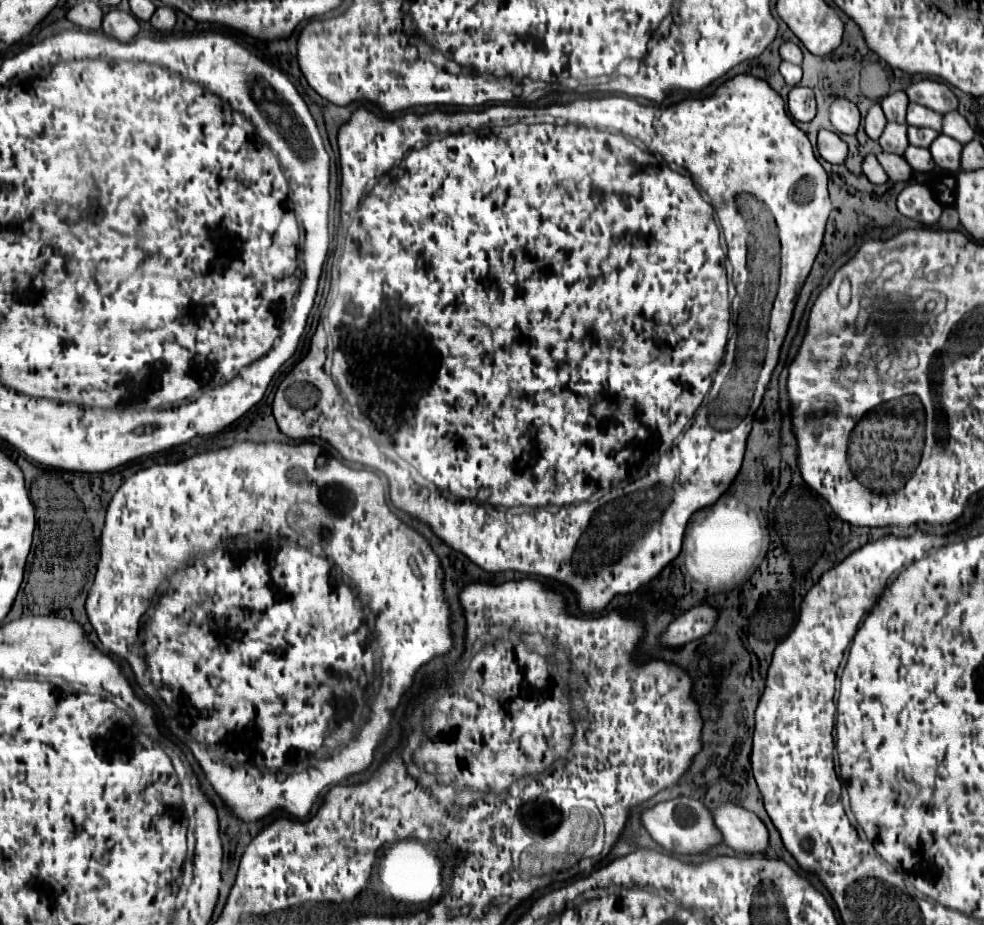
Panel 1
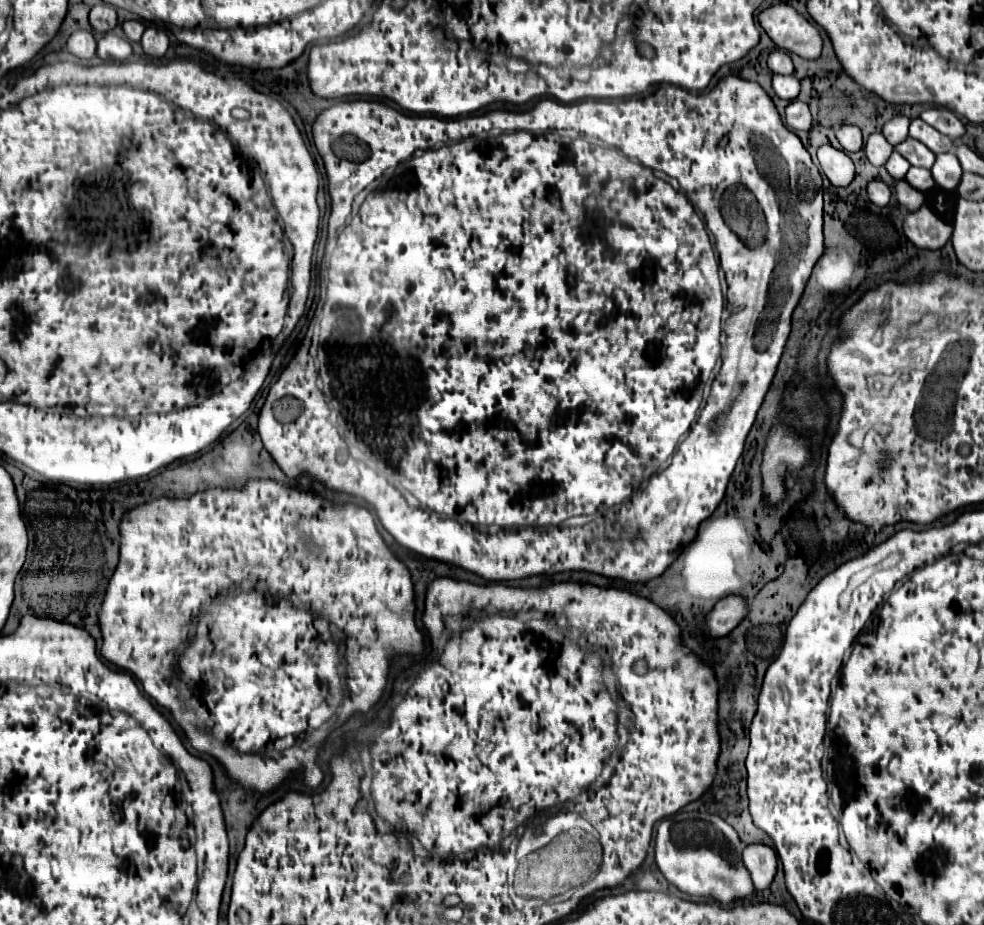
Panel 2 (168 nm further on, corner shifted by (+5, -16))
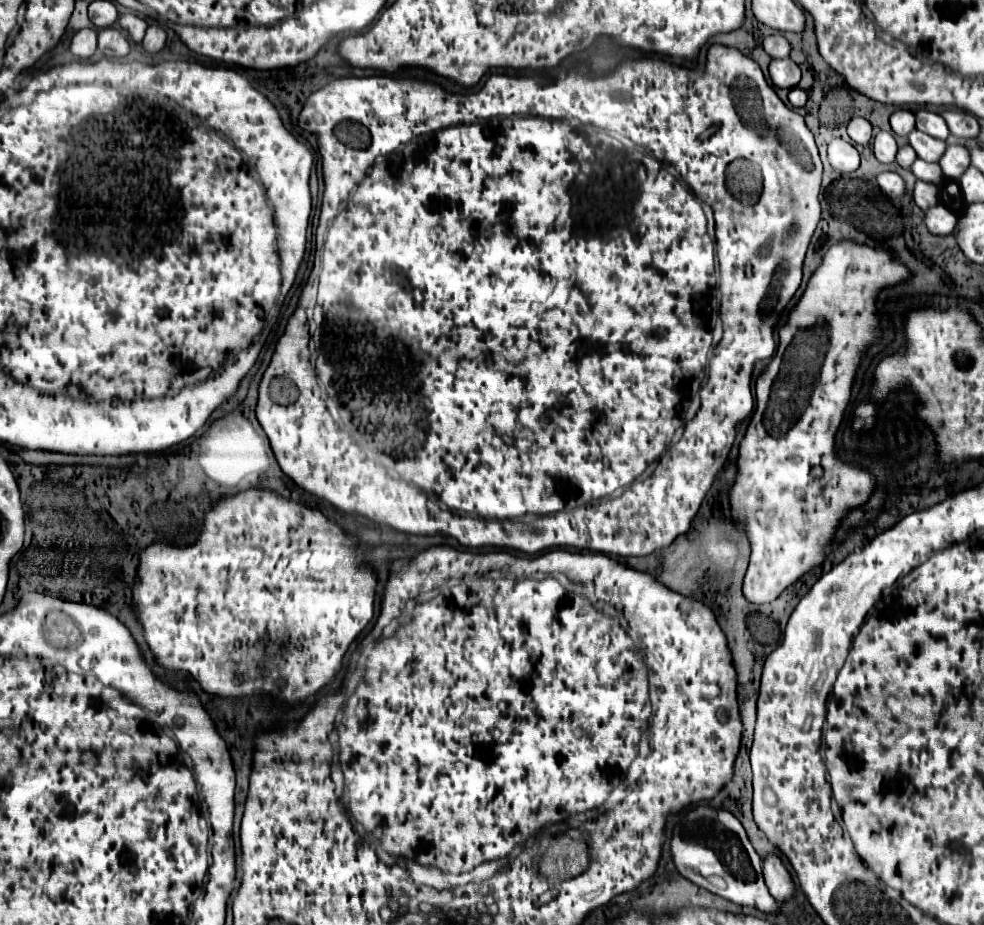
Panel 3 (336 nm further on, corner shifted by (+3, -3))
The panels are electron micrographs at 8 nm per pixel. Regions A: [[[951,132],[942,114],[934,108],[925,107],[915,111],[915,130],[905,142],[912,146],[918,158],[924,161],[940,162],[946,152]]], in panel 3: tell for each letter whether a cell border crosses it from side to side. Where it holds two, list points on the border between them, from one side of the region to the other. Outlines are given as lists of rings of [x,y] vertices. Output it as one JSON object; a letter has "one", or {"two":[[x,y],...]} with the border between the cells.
{"A":{"two":[[915,130],[921,130],[929,136],[934,136],[947,142]]}}

